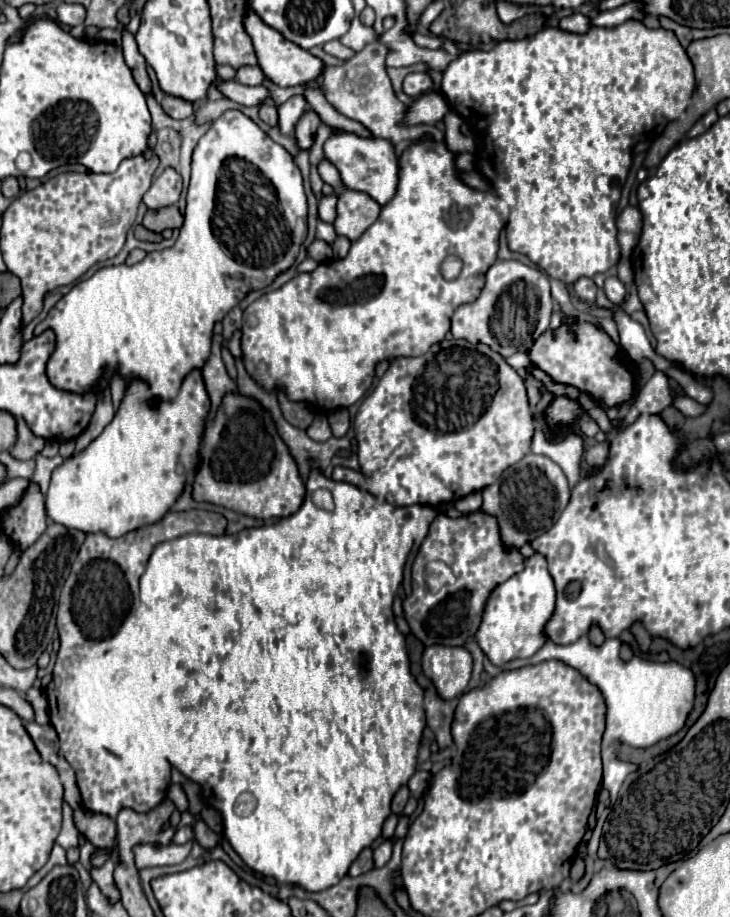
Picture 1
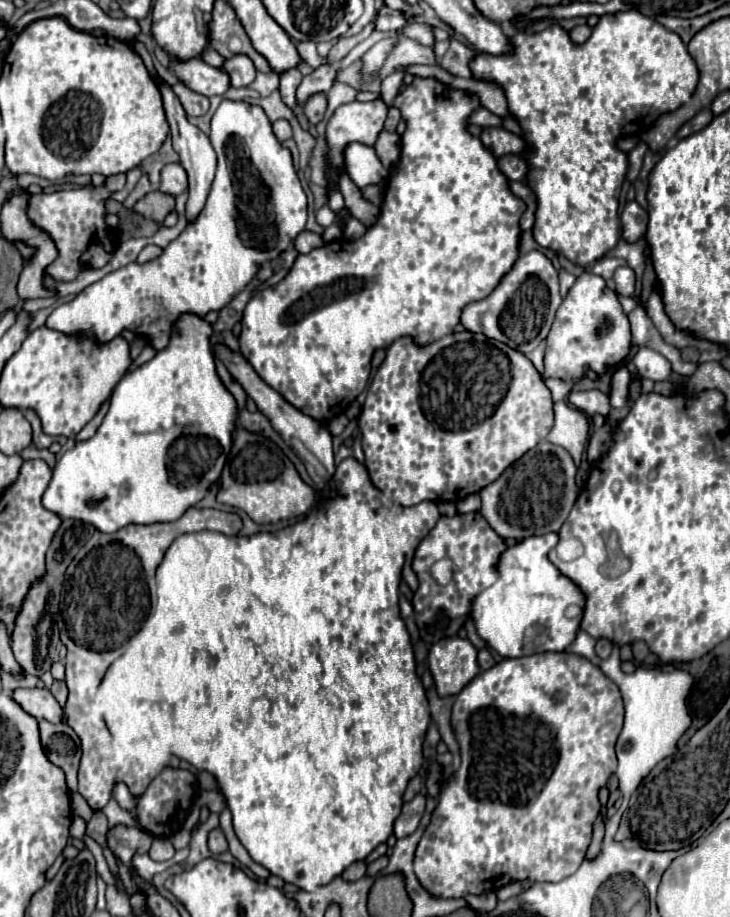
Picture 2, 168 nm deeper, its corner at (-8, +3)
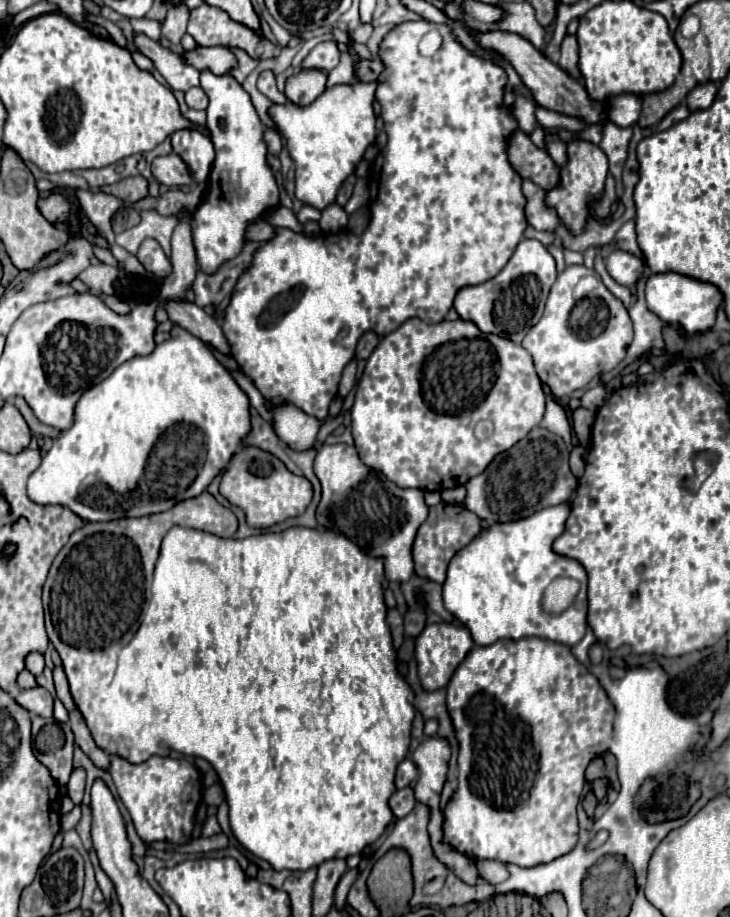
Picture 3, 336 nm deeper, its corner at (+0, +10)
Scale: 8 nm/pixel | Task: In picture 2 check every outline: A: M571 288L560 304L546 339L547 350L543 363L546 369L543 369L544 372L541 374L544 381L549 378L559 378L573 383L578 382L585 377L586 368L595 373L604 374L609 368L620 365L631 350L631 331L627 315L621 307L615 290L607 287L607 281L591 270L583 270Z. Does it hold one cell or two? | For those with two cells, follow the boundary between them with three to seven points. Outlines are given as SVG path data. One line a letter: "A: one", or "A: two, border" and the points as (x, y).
A: one

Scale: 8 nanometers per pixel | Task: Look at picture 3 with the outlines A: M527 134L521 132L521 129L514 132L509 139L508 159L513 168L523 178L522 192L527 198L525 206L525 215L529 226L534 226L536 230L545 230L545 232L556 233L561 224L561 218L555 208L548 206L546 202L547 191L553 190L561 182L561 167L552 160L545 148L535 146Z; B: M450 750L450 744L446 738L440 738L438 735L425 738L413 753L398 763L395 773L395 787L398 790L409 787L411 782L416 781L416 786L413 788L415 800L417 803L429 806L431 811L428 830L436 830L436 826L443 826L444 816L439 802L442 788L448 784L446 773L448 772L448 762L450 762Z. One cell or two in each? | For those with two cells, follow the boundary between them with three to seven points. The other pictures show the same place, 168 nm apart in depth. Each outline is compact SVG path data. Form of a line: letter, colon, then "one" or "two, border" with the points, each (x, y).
A: two, border (523, 179), (531, 179), (547, 190)
B: two, border (409, 755), (417, 767), (418, 776), (416, 781)

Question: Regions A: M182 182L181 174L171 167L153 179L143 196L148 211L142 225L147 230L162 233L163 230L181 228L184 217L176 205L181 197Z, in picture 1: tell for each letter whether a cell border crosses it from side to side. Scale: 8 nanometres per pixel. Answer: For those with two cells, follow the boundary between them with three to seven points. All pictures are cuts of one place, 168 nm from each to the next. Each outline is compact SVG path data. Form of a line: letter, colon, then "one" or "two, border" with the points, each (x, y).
A: two, border (175, 205), (166, 205), (156, 210), (148, 209)

